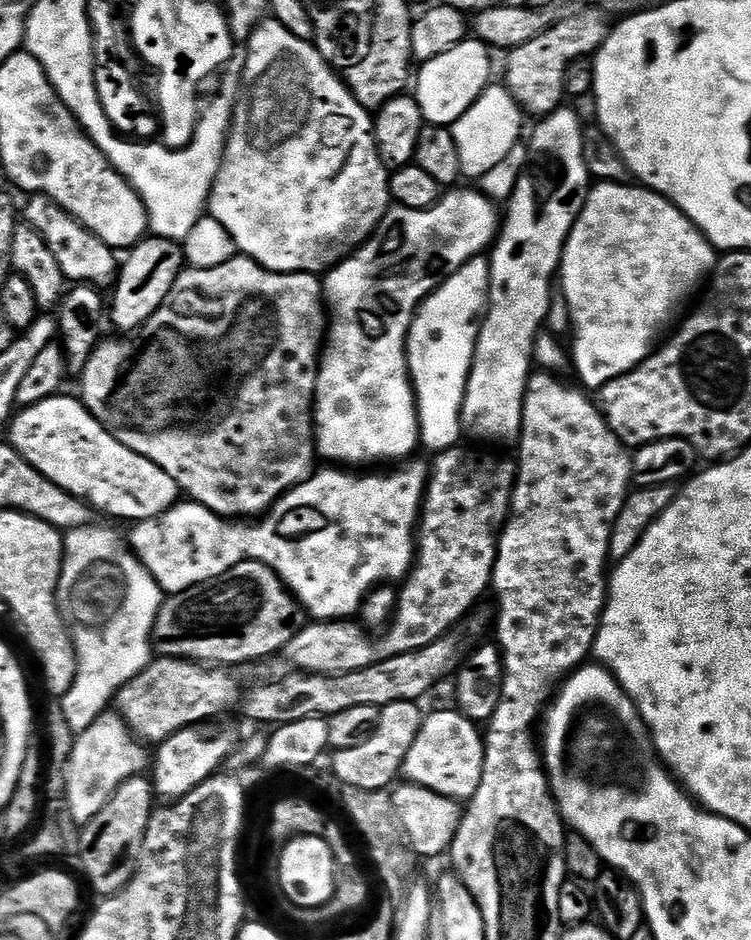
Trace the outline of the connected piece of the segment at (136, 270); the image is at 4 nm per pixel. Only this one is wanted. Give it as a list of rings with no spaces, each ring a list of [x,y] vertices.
[[[153,234],[141,240],[125,256],[128,257],[125,260],[123,257],[122,263],[119,265],[118,279],[114,285],[114,291],[111,293],[113,296],[110,296],[110,324],[113,324],[120,331],[117,333],[131,334],[139,330],[156,313],[162,306],[162,302],[166,302],[166,298],[170,294],[174,282],[186,267],[186,261],[184,258],[184,249],[177,241],[167,240],[164,237],[158,237]]]

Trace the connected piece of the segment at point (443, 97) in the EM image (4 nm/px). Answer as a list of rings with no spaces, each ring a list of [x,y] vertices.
[[[466,38],[461,44],[456,44],[450,50],[446,50],[446,54],[438,54],[419,65],[420,73],[417,76],[415,73],[414,76],[414,88],[416,84],[414,95],[427,123],[451,126],[458,118],[462,118],[462,114],[466,114],[466,110],[470,110],[470,106],[484,93],[485,88],[489,87],[490,81],[493,79],[493,77],[491,78],[491,55],[493,56],[493,53],[484,41]]]

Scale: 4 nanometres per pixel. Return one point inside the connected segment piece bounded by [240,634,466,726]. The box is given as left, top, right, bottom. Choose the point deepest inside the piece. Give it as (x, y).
(404, 677)

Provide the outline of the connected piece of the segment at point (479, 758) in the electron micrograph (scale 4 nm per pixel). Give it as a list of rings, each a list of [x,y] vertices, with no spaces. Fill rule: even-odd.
[[[458,710],[451,711],[429,711],[425,715],[420,723],[418,738],[414,738],[410,754],[406,754],[402,772],[411,783],[434,790],[451,800],[467,802],[482,782],[484,738],[473,721],[467,720]]]

